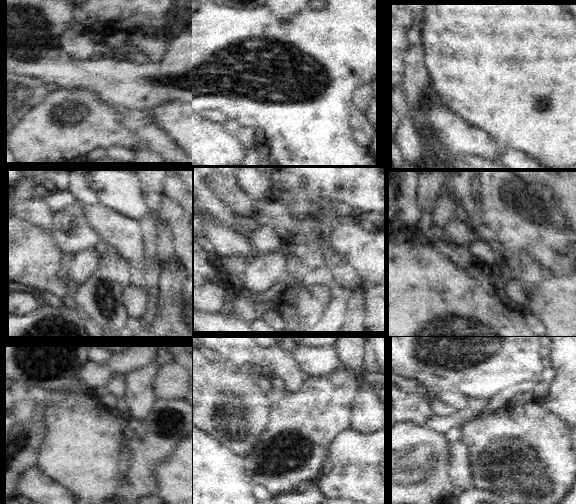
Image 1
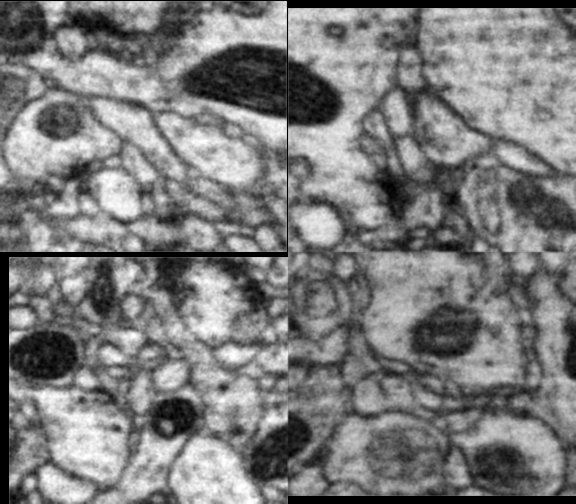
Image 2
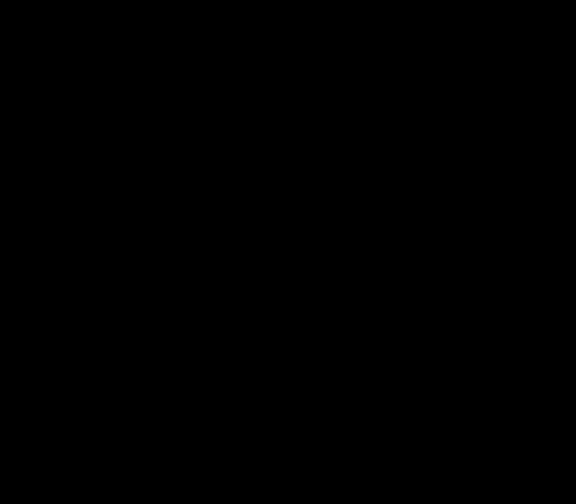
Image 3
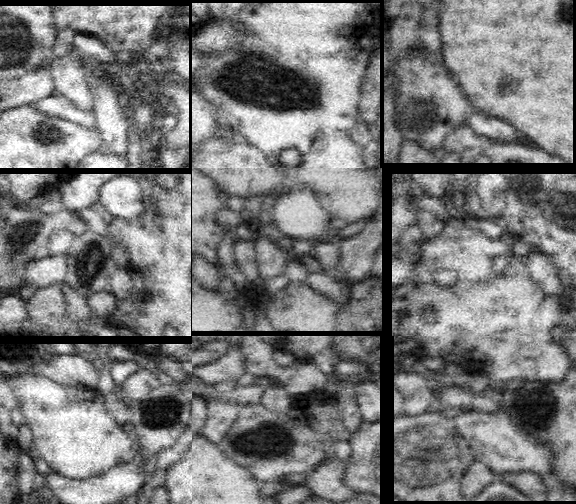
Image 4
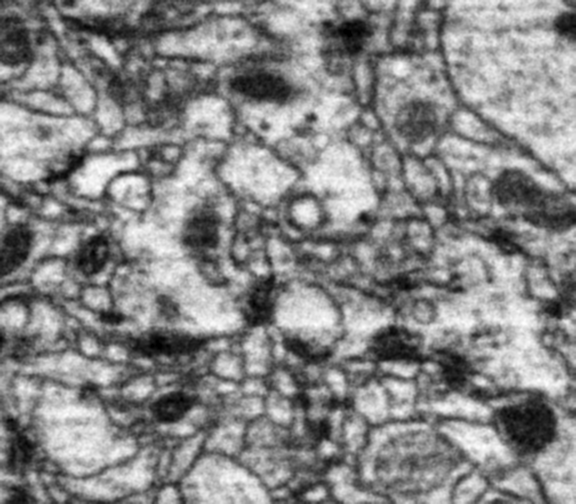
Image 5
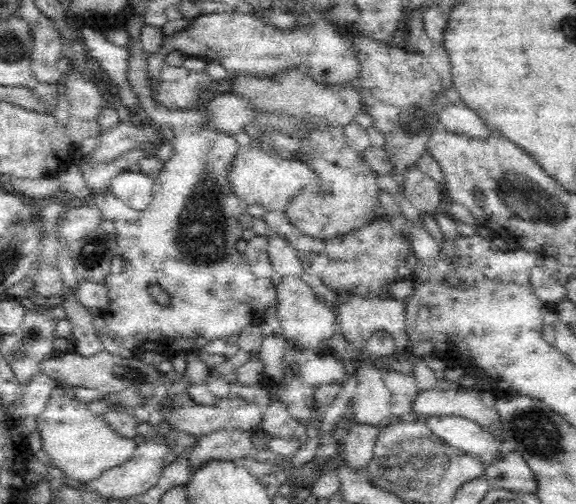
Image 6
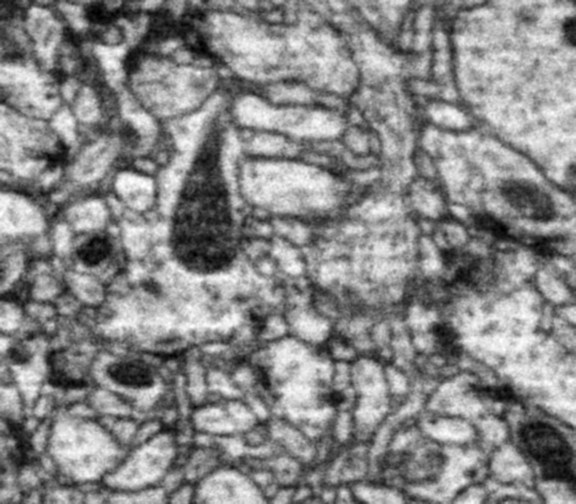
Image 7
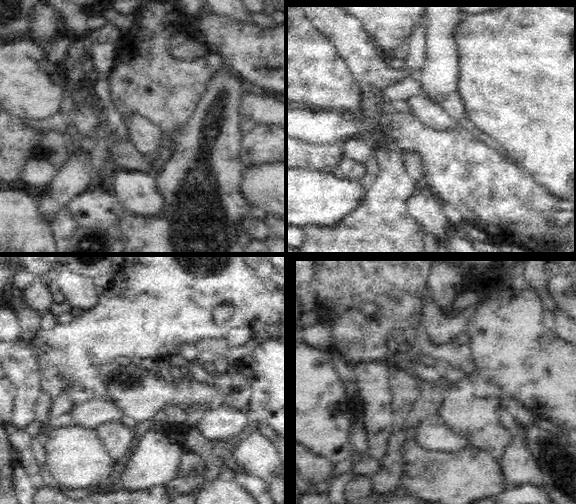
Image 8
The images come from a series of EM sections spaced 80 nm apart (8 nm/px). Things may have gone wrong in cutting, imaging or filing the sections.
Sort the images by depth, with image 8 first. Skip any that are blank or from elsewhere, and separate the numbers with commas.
8, 7, 6, 5, 4, 2, 1

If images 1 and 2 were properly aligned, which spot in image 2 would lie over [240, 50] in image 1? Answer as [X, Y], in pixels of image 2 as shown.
[242, 59]

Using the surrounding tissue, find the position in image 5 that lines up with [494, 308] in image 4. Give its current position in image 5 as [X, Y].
[484, 309]

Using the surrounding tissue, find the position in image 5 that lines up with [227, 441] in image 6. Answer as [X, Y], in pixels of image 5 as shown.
[227, 441]

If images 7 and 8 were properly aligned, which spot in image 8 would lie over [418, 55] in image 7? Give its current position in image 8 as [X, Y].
[416, 61]

